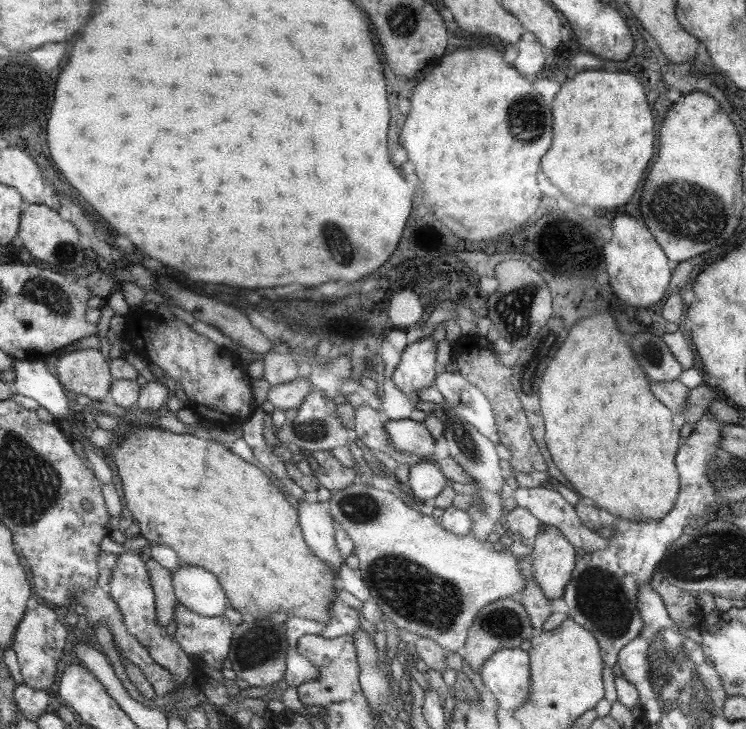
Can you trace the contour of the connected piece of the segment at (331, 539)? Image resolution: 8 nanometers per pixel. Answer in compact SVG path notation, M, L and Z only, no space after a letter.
M299 502L299 524L303 526L307 545L336 572L344 565L335 542L336 525L329 516L328 507L317 502Z

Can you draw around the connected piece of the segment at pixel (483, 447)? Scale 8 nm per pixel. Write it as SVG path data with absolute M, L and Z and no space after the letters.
M434 404L434 410L428 414L435 415L442 421L444 425L443 436L448 446L447 454L473 481L473 487L466 490L467 494L472 497L470 508L465 510L472 520L472 529L469 536L475 537L478 541L486 542L490 532L494 530L494 526L497 526L496 522L504 518L501 494L502 486L505 486L506 480L500 474L502 470L500 470L500 462L498 462L498 454L496 454L494 443L482 435L470 421L458 416L456 410L450 408L450 406L444 409L444 406Z

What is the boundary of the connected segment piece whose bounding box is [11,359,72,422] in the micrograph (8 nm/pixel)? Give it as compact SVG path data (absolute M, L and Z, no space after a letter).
M13 360L16 377L13 388L16 394L34 398L39 406L46 408L56 420L72 422L70 405L72 397L66 392L58 378L51 374L43 361Z

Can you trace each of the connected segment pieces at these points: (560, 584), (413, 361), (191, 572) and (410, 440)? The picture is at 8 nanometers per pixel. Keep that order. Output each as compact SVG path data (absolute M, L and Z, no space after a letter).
M541 523L540 533L530 545L535 581L548 601L562 600L571 582L576 552L572 543L551 525Z
M423 337L406 347L394 370L394 384L410 398L413 407L418 404L418 392L435 381L436 354L436 342L432 337Z
M181 563L172 583L178 603L202 616L222 616L230 607L220 581L204 568Z
M412 419L389 420L384 429L392 441L392 445L403 453L415 456L430 456L434 454L434 438L426 430L424 422L414 422Z

